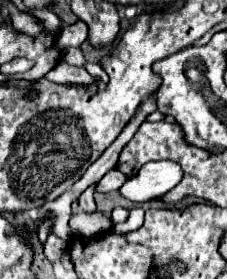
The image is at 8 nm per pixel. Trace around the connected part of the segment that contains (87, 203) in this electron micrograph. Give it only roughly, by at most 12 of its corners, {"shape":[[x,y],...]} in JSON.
{"shape":[[94,185],[88,187],[80,199],[78,205],[86,213],[94,213]]}

